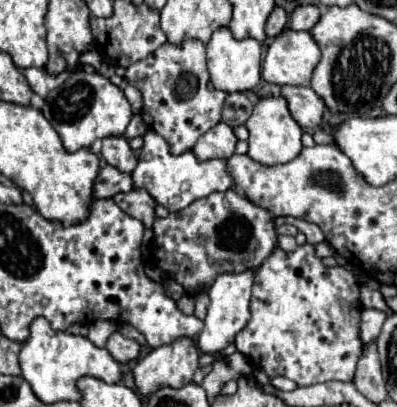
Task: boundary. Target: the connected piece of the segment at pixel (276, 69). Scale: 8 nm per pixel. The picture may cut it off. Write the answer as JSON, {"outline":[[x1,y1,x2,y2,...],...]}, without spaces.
{"outline":[[284,30,268,46,262,78,278,86,310,86,312,72,320,62,320,48,308,32]]}

